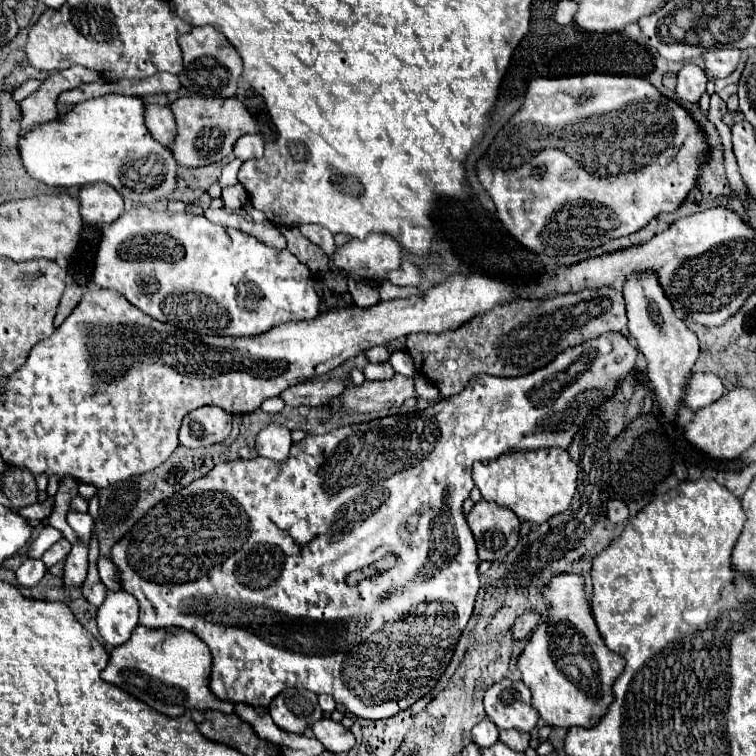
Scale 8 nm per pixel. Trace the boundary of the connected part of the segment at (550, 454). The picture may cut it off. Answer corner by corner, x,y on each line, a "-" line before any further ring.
567,449
515,451
505,453
495,461
475,463
473,481
481,489
483,499
513,509
519,519
545,523
549,517
569,507
577,487
577,465

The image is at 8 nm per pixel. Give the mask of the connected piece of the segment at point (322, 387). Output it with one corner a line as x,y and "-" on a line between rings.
317,379
317,381
303,381
299,385
293,385
291,389
285,389
281,393
281,399
287,405
311,405
321,407
327,405
331,399
339,397
345,389
345,381
341,379

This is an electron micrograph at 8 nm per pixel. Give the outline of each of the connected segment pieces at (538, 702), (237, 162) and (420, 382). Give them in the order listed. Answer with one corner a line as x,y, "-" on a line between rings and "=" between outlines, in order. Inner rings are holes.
567,573
553,577
543,595
551,603
551,613
549,619
535,629
517,661
521,679
531,689
533,705
545,723
565,729
575,725
593,727
605,717
615,699
611,685
623,673
625,661
603,643
585,601
581,575
=
233,159
233,161
229,161
229,163
223,167
223,175
221,175
221,179
219,179
219,183
221,183
223,189
237,183
237,171
239,171
241,165
243,165
243,159
=
416,372
413,375
415,379
415,391
417,393
417,398
423,398
426,400
436,399
439,395
439,390
433,384
426,384
425,378
419,373

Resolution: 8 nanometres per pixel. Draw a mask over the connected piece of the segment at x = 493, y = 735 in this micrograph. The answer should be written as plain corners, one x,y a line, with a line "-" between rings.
483,719
473,727
473,743
479,747
491,747
499,739
499,729
491,719

